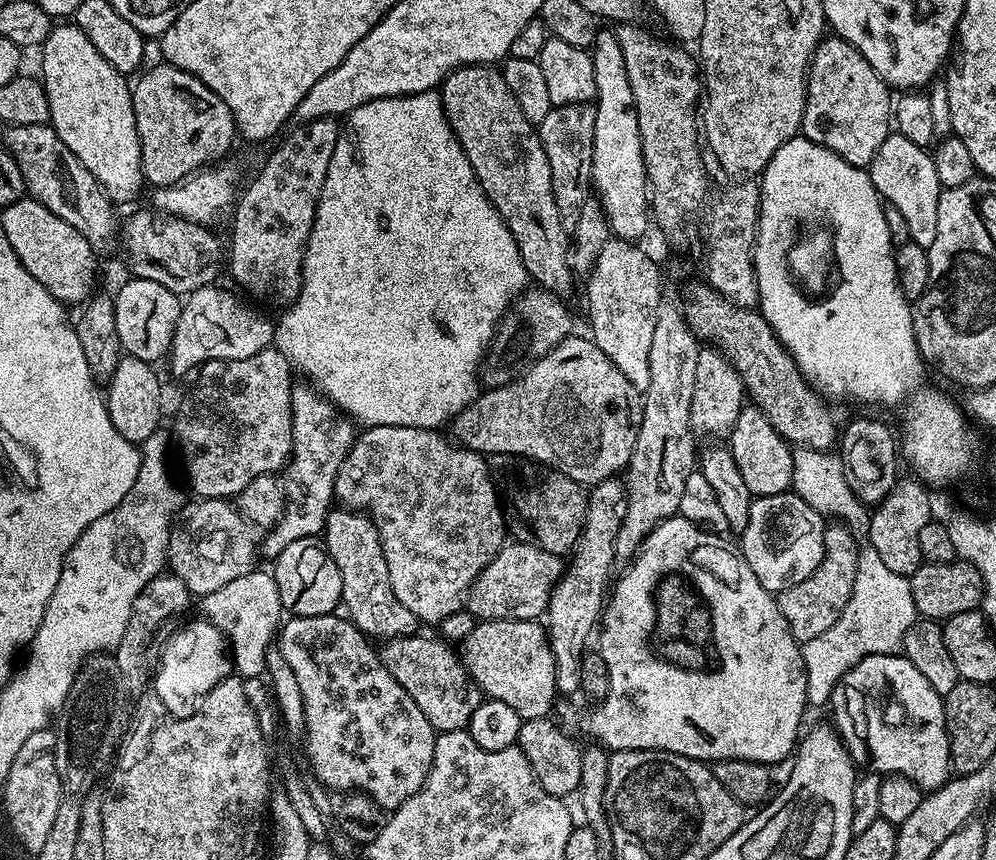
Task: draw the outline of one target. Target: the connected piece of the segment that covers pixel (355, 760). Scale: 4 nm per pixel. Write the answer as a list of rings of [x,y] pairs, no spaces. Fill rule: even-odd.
[[[333,614],[331,616],[292,616],[283,621],[282,627],[278,632],[280,653],[282,654],[282,658],[286,658],[286,662],[290,662],[290,670],[294,674],[294,679],[298,681],[298,690],[302,692],[302,706],[304,707],[304,714],[306,716],[306,730],[304,731],[303,743],[305,745],[308,744],[308,760],[312,763],[313,774],[326,787],[337,788],[340,794],[351,792],[364,793],[379,808],[383,810],[395,810],[402,806],[402,802],[406,802],[406,798],[418,794],[422,782],[426,782],[426,774],[432,769],[434,746],[436,745],[438,733],[426,718],[426,714],[422,714],[422,710],[418,710],[418,702],[414,702],[414,698],[410,698],[410,694],[406,694],[406,690],[386,670],[377,651],[374,648],[371,649],[367,643],[369,644],[369,641],[364,633],[351,620],[340,614]]]

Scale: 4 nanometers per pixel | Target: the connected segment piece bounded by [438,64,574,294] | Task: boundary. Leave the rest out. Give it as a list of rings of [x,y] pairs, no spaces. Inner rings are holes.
[[[482,64],[455,68],[444,79],[438,91],[452,132],[458,138],[466,158],[470,158],[470,166],[486,198],[506,222],[518,246],[518,254],[522,254],[522,262],[526,266],[529,277],[546,292],[565,294],[564,292],[570,291],[572,280],[574,281],[572,267],[568,265],[570,236],[562,226],[558,202],[554,202],[550,182],[550,164],[546,162],[546,150],[542,150],[539,131],[529,122],[526,114],[522,114],[514,94],[510,94],[510,86],[506,86],[503,71]]]

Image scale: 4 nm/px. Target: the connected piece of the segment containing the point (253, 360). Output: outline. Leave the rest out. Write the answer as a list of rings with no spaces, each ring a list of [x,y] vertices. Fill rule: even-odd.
[[[269,346],[261,350],[260,353],[256,353],[250,356],[250,358],[240,358],[237,361],[228,360],[210,360],[202,364],[198,371],[195,373],[196,381],[192,384],[192,389],[184,396],[184,401],[180,404],[180,409],[176,412],[176,436],[174,432],[174,440],[180,443],[180,456],[184,459],[184,476],[188,479],[188,484],[190,487],[196,491],[195,495],[200,498],[232,498],[241,492],[244,487],[248,485],[254,478],[259,476],[271,476],[273,474],[279,473],[281,471],[282,465],[287,461],[291,451],[292,451],[292,386],[294,383],[294,369],[291,364],[289,364],[288,359],[284,357],[275,346]]]

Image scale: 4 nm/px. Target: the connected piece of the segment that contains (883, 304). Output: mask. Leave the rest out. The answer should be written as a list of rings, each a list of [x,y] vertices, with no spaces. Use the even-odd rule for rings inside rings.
[[[797,134],[792,140],[778,146],[774,158],[770,158],[770,162],[764,167],[759,180],[760,220],[756,223],[756,243],[752,245],[752,265],[756,268],[756,289],[760,295],[758,301],[760,315],[764,316],[768,325],[776,331],[777,338],[784,343],[788,353],[799,366],[801,374],[821,396],[825,398],[833,396],[836,400],[849,396],[852,400],[865,400],[868,404],[902,403],[915,390],[925,365],[922,363],[922,357],[916,345],[916,335],[912,325],[913,305],[906,298],[906,294],[898,282],[896,254],[890,238],[890,229],[886,226],[882,197],[872,187],[872,179],[868,176],[867,171],[838,158],[838,154],[834,154],[829,148],[810,142],[802,134]]]

